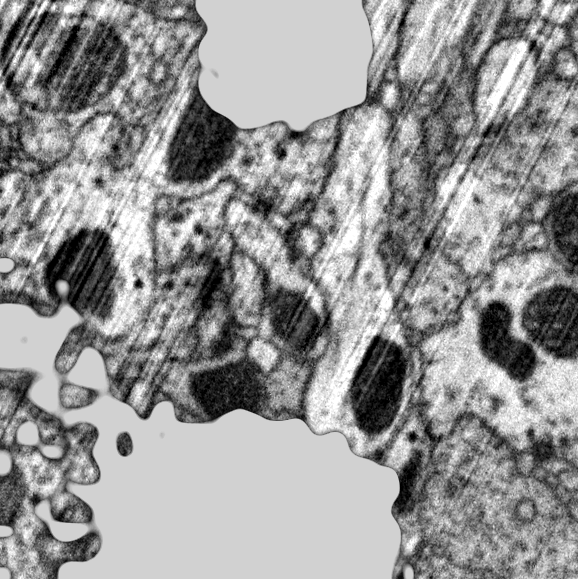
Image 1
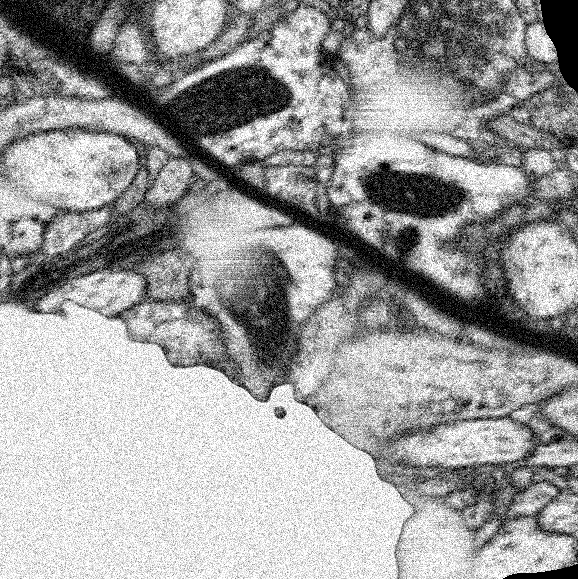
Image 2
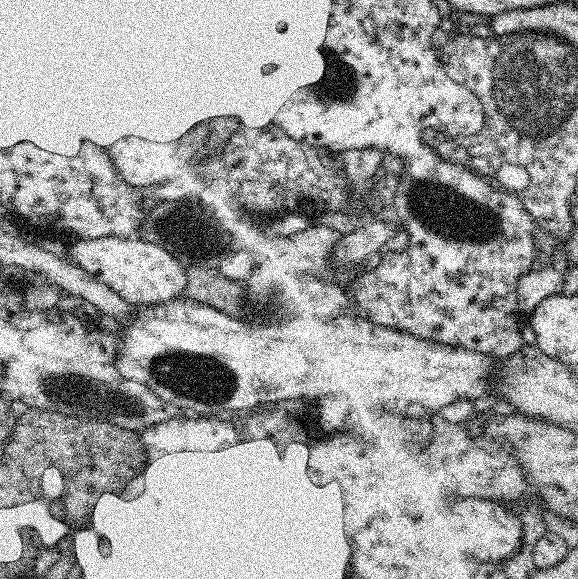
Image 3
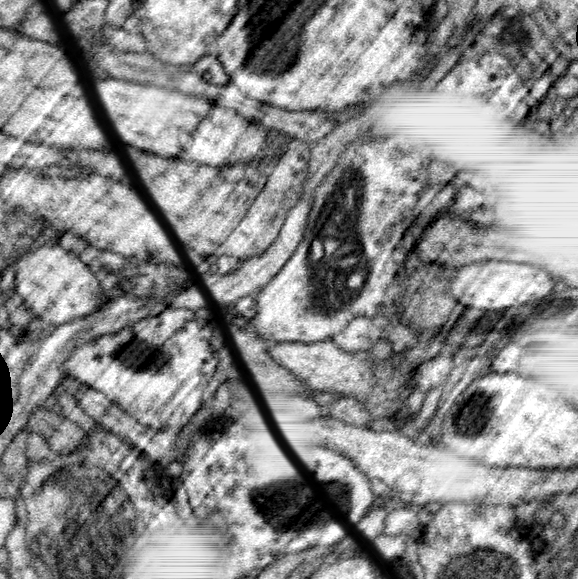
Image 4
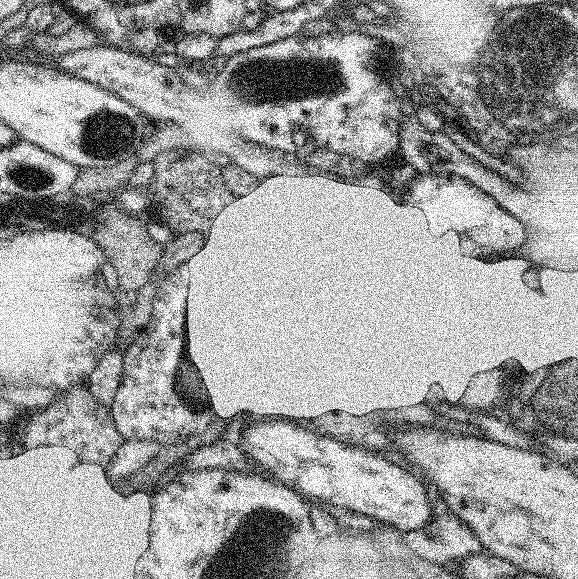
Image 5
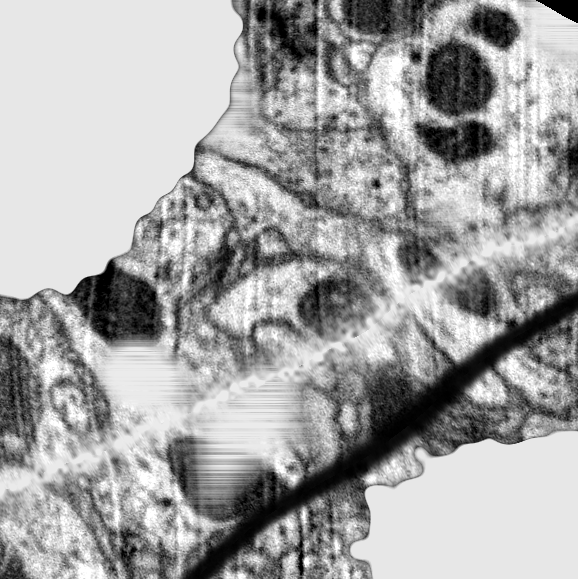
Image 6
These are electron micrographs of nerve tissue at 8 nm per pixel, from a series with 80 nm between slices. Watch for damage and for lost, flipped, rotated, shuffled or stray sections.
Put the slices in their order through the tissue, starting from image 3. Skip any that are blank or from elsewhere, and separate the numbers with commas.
3, 1, 6, 2, 4, 5

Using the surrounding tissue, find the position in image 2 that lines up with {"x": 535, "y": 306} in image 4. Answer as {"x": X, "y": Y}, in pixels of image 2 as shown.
{"x": 48, "y": 284}

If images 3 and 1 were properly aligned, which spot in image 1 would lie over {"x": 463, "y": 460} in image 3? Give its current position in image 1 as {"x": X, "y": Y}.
{"x": 446, "y": 91}

